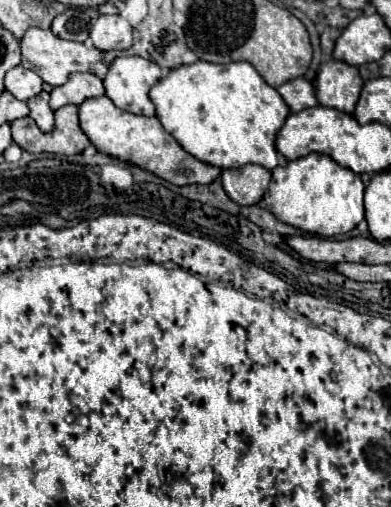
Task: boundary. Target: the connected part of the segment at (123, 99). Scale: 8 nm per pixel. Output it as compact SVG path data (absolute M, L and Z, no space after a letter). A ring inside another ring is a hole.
M140 56L116 58L104 78L106 96L126 112L156 116L156 108L148 92L160 78L162 68L150 60Z

